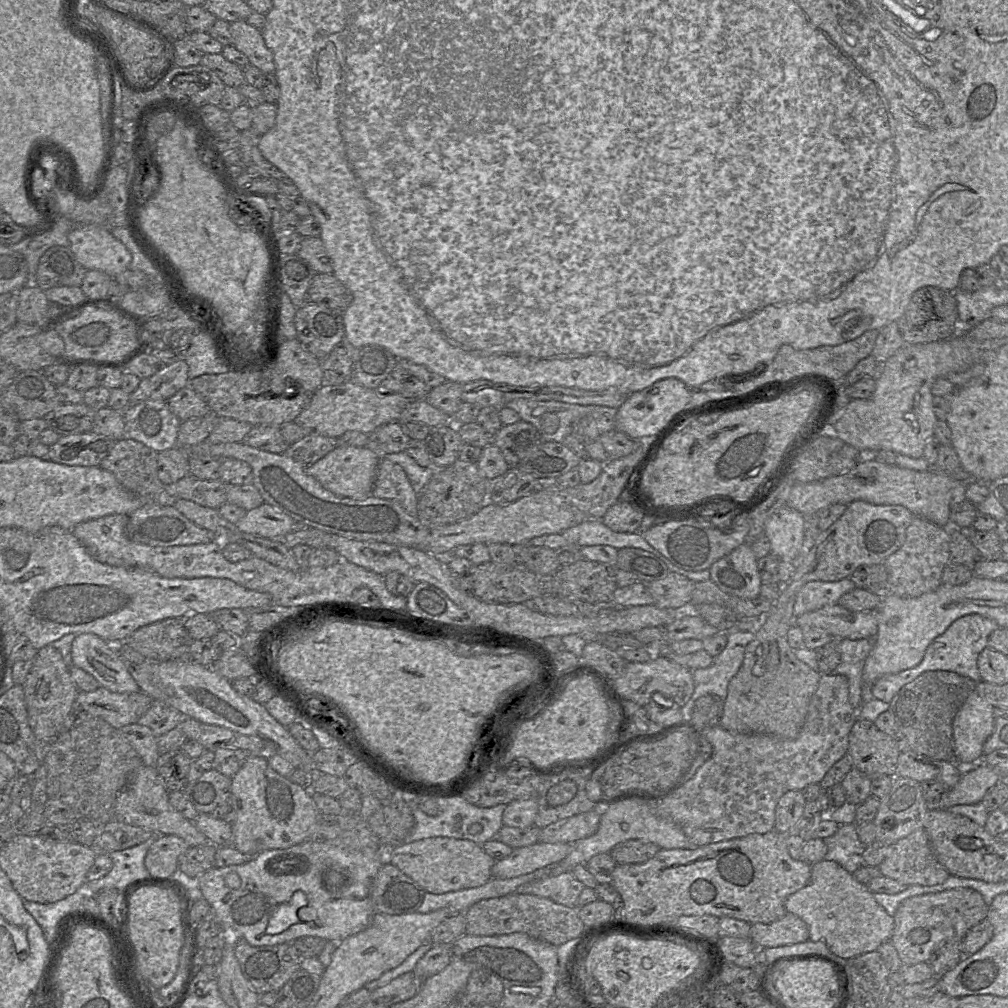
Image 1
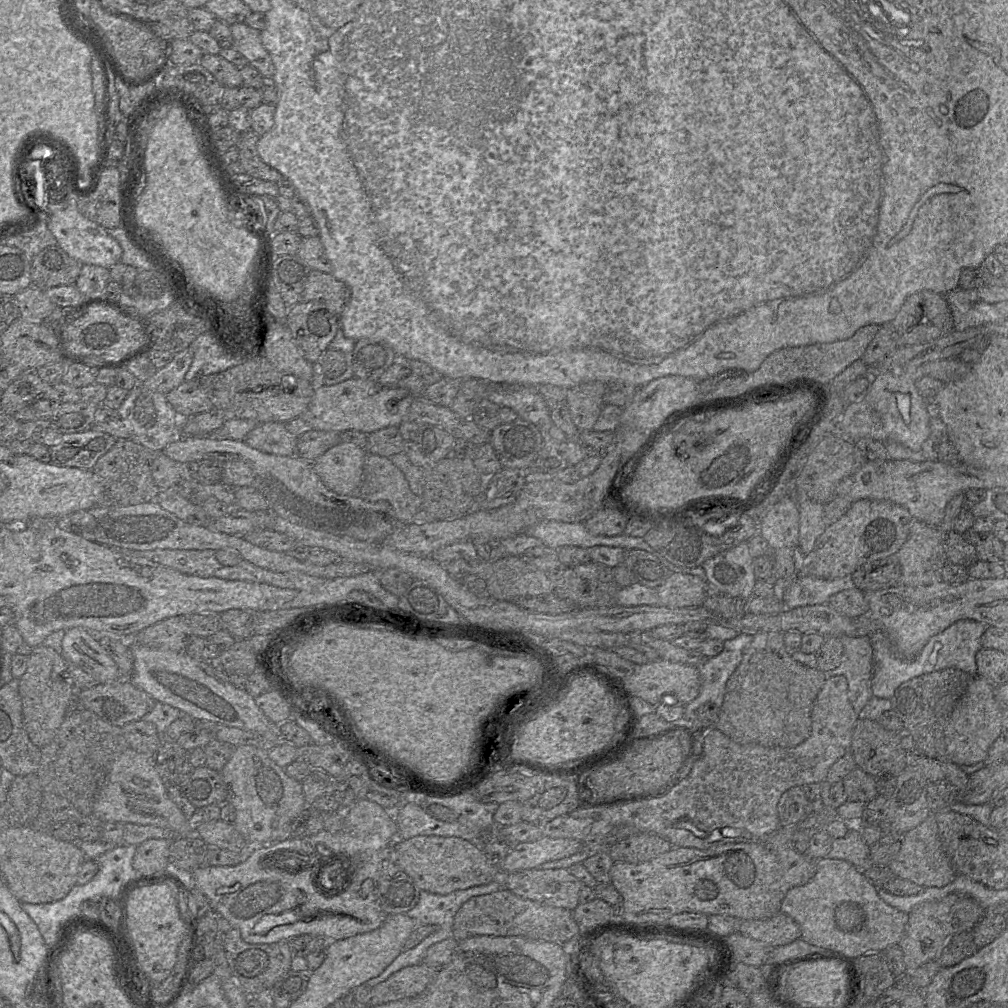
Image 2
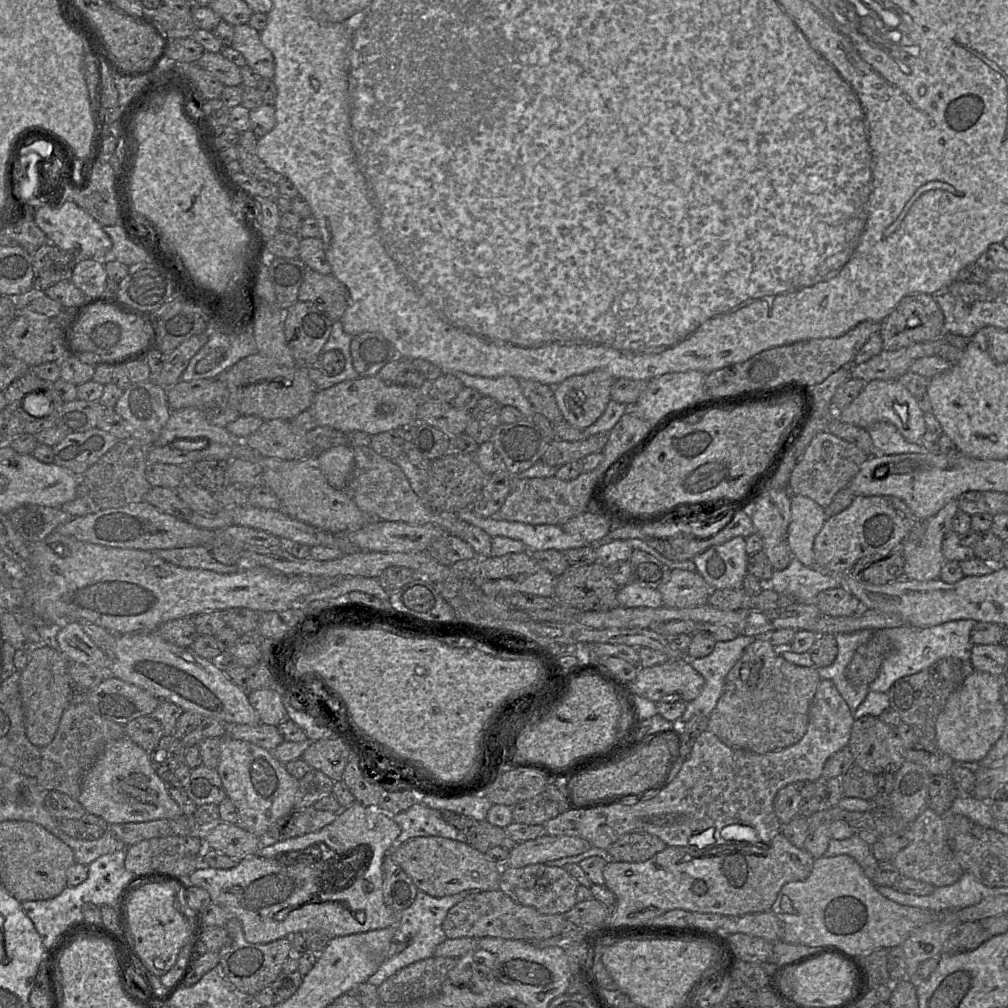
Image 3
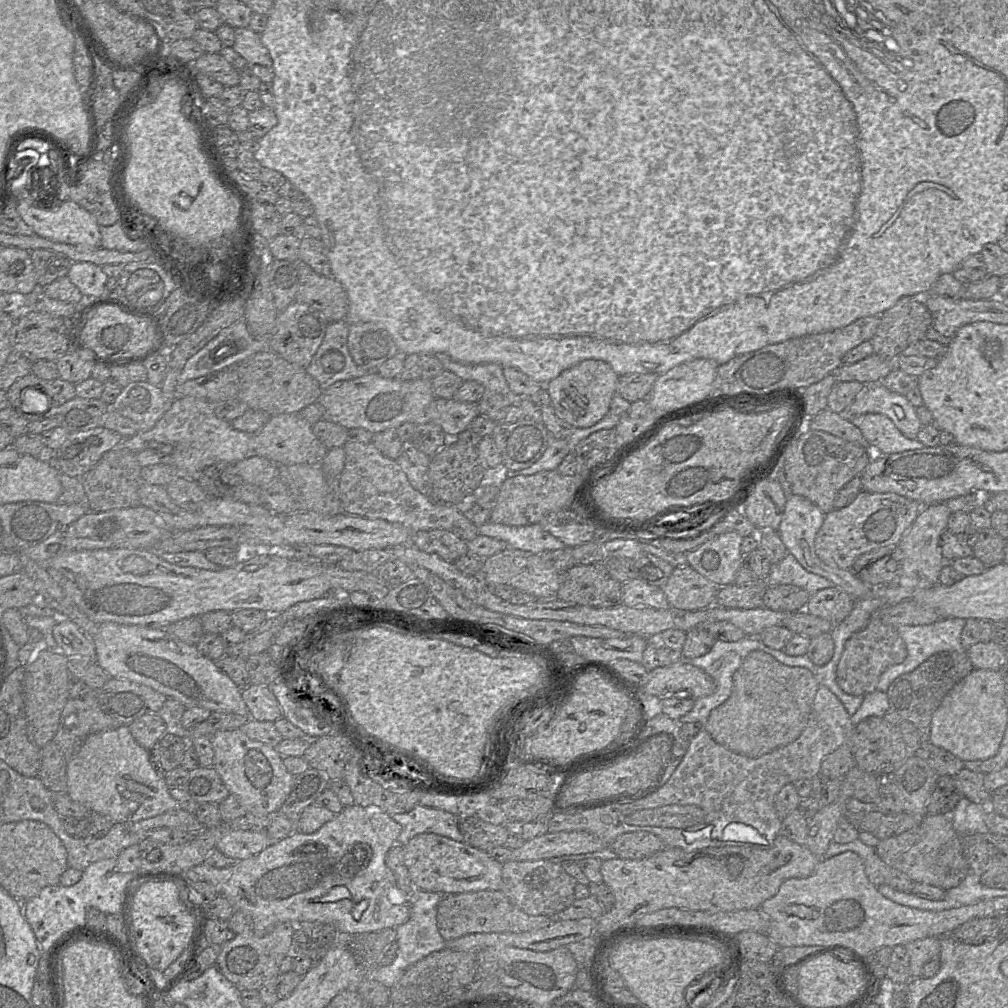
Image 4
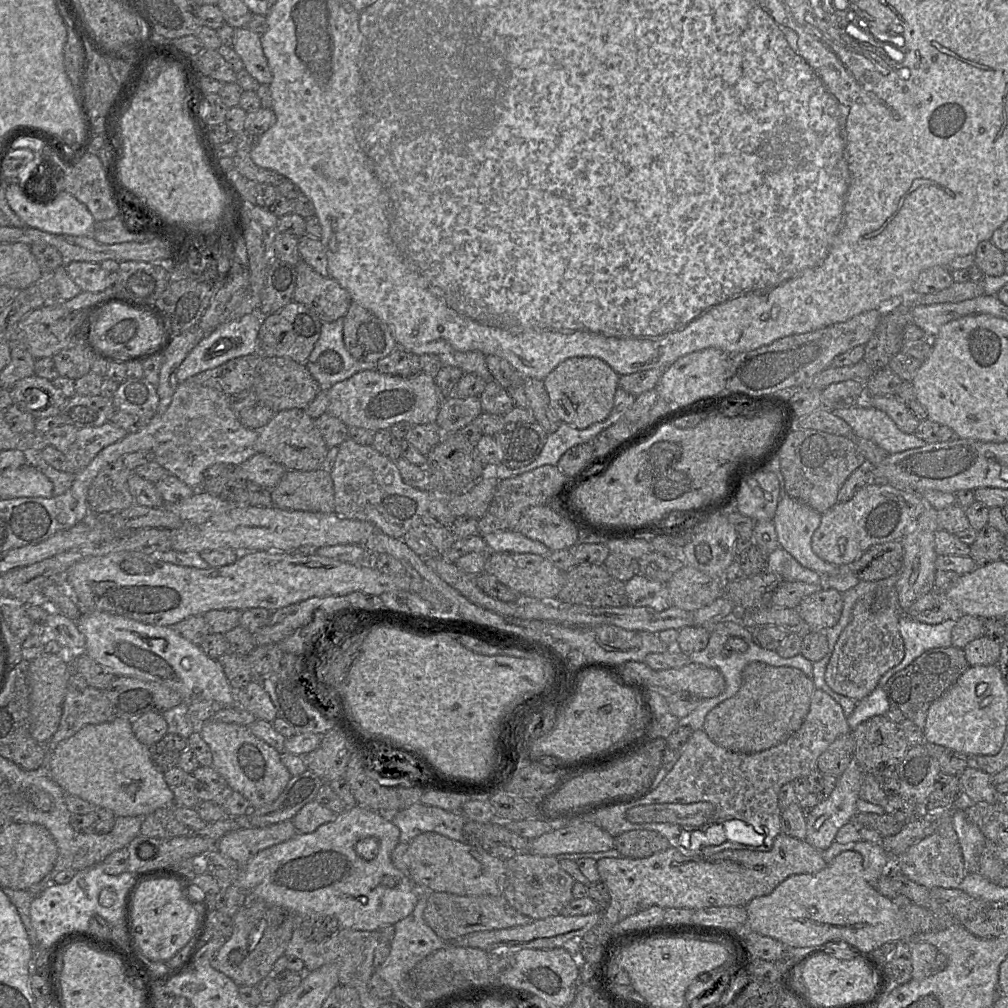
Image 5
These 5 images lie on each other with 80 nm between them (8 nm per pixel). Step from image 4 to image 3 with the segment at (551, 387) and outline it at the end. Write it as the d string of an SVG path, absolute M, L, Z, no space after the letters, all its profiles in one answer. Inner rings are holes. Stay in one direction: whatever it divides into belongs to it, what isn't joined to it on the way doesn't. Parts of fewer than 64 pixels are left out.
M604 370L573 375L553 387L555 399L563 419L578 429L595 423L611 400L614 382Z

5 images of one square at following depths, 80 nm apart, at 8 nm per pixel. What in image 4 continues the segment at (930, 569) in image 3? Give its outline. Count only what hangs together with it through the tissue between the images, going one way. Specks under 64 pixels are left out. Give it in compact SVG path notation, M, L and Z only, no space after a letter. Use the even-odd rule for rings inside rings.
M945 503L922 507L918 517L901 538L902 574L895 584L902 587L925 589L939 583L939 576L946 561L942 555L940 538L947 530L950 509Z

